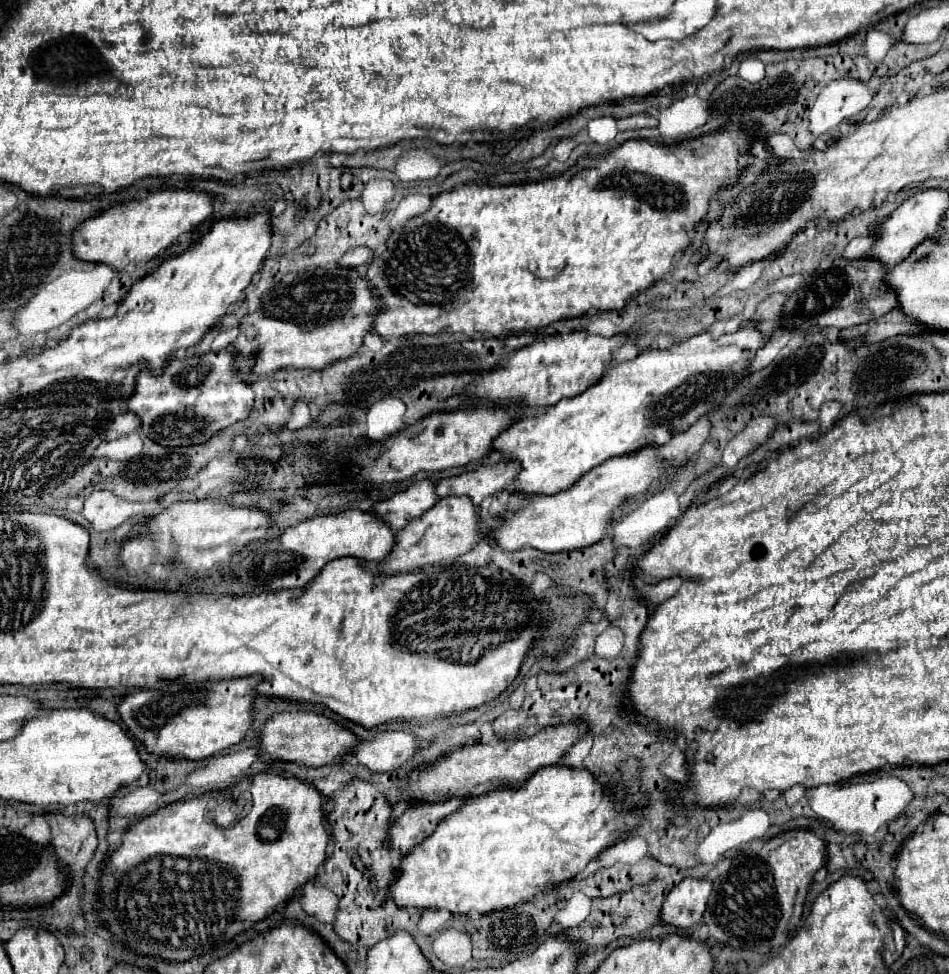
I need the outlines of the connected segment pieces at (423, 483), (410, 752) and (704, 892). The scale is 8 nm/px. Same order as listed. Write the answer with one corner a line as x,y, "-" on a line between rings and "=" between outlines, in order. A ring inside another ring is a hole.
420,480
414,482
406,492
382,500
374,512
384,518
394,530
402,530
412,520
424,516
436,502
436,484
432,480
=
382,732
376,740
360,742
352,754
372,772
392,772
420,752
416,736
408,732
=
684,878
668,894
662,908
662,920
678,928
690,928
698,924
706,910
710,892
712,892
712,880

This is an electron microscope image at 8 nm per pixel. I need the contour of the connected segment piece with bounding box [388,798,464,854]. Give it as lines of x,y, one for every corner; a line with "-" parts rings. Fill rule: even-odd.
452,798
434,804
430,802
418,804
416,808
412,808
410,812
392,822
388,846
400,848
404,854
408,854
414,846
418,846
418,842
428,838
446,816
460,810
462,806
464,806
462,798

